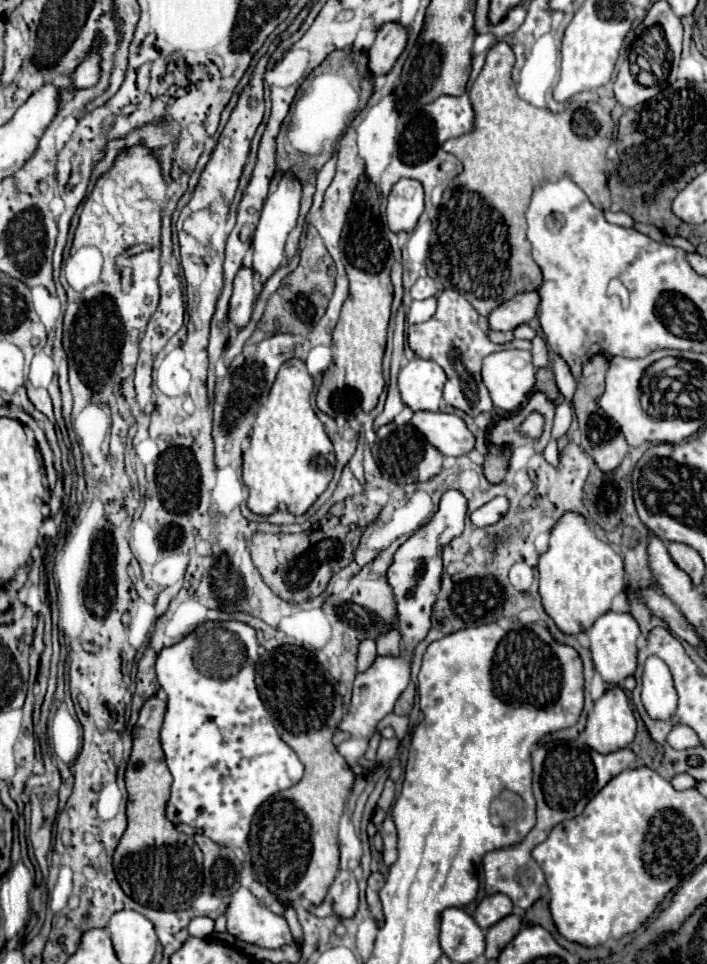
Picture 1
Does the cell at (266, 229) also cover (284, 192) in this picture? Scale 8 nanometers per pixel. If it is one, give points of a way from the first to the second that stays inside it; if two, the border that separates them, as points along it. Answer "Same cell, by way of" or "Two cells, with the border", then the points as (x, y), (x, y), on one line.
Same cell, by way of (279, 213)

